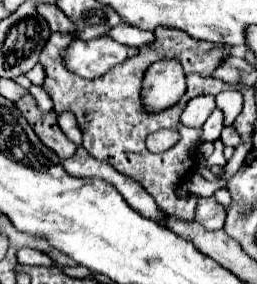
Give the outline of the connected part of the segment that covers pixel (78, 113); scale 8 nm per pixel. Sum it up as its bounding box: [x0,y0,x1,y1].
[39,28,239,222]

